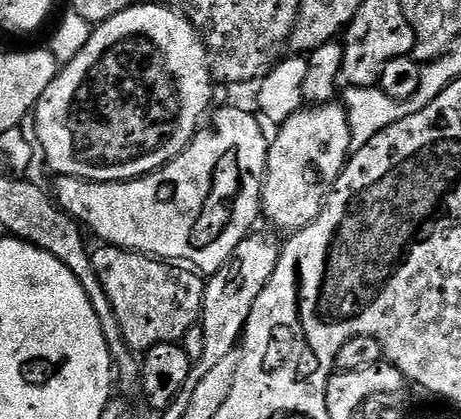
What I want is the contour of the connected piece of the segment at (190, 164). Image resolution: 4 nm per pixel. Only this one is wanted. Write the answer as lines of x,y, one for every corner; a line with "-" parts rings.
238,106
216,110
214,119
213,114
209,119
210,126
209,122
203,125
182,152
162,169
128,182
89,182
86,178
62,176
52,186
53,197
91,235
102,238
98,240
103,243
163,260
177,260
206,276
216,273
233,258
236,248
255,229
254,221
260,218
262,181
270,151
268,134
262,131
260,118
258,123
256,115

